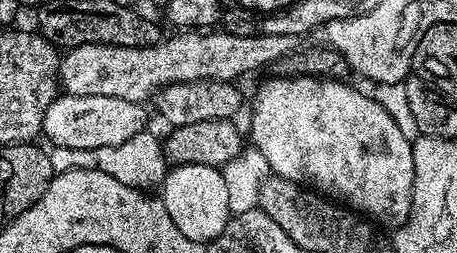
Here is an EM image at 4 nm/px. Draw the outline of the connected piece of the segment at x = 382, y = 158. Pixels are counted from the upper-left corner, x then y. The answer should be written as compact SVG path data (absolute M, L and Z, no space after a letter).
M336 77L275 78L266 80L257 89L256 100L252 103L250 143L266 157L269 172L301 185L317 183L312 185L329 196L339 197L351 210L377 224L405 223L412 208L413 140L404 136L395 117L378 100L363 95L358 88L344 83L348 81Z

